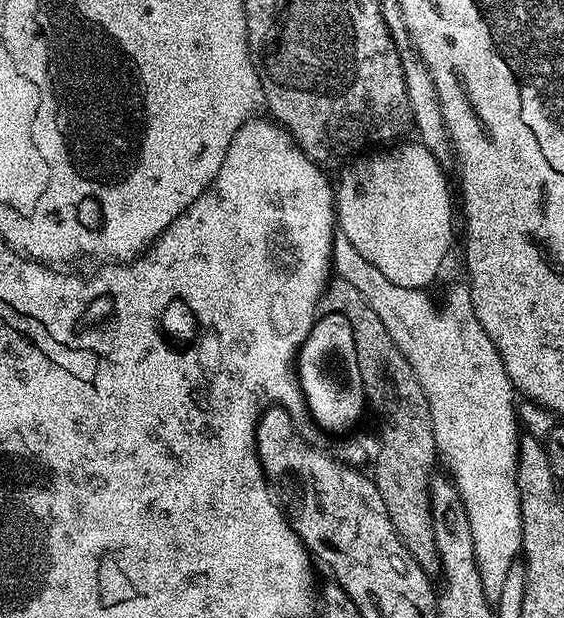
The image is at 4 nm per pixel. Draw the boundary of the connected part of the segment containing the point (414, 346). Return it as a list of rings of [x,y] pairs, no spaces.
[[[336,233],[331,265],[338,277],[344,278],[381,316],[381,324],[385,324],[385,332],[393,340],[393,344],[403,353],[403,358],[413,368],[417,376],[417,384],[425,392],[425,400],[429,400],[429,412],[433,420],[433,436],[438,457],[447,465],[446,473],[455,483],[457,492],[461,492],[461,500],[465,504],[465,516],[469,516],[469,528],[473,532],[473,556],[477,560],[477,572],[481,572],[481,588],[485,588],[485,596],[494,600],[498,598],[505,576],[509,576],[509,568],[520,557],[523,548],[523,525],[521,524],[521,504],[517,492],[517,464],[519,463],[519,418],[515,415],[515,398],[517,391],[511,385],[505,372],[505,364],[485,328],[481,328],[481,320],[473,312],[471,291],[466,285],[455,286],[447,294],[440,310],[435,310],[435,302],[426,289],[405,288],[387,280],[383,272],[379,272],[373,264],[365,260],[357,252],[353,244],[342,233]]]

